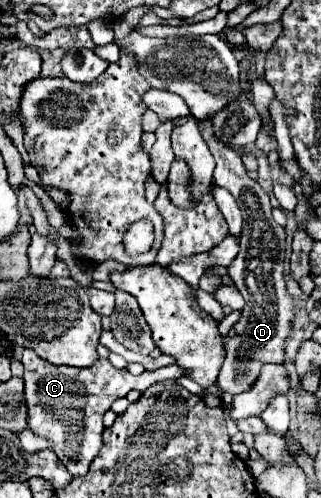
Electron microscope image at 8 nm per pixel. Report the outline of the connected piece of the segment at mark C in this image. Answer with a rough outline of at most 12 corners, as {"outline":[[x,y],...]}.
{"outline":[[24,350],[28,428],[72,476],[102,446],[102,416],[130,390],[180,378],[132,376],[100,358],[54,366]]}

